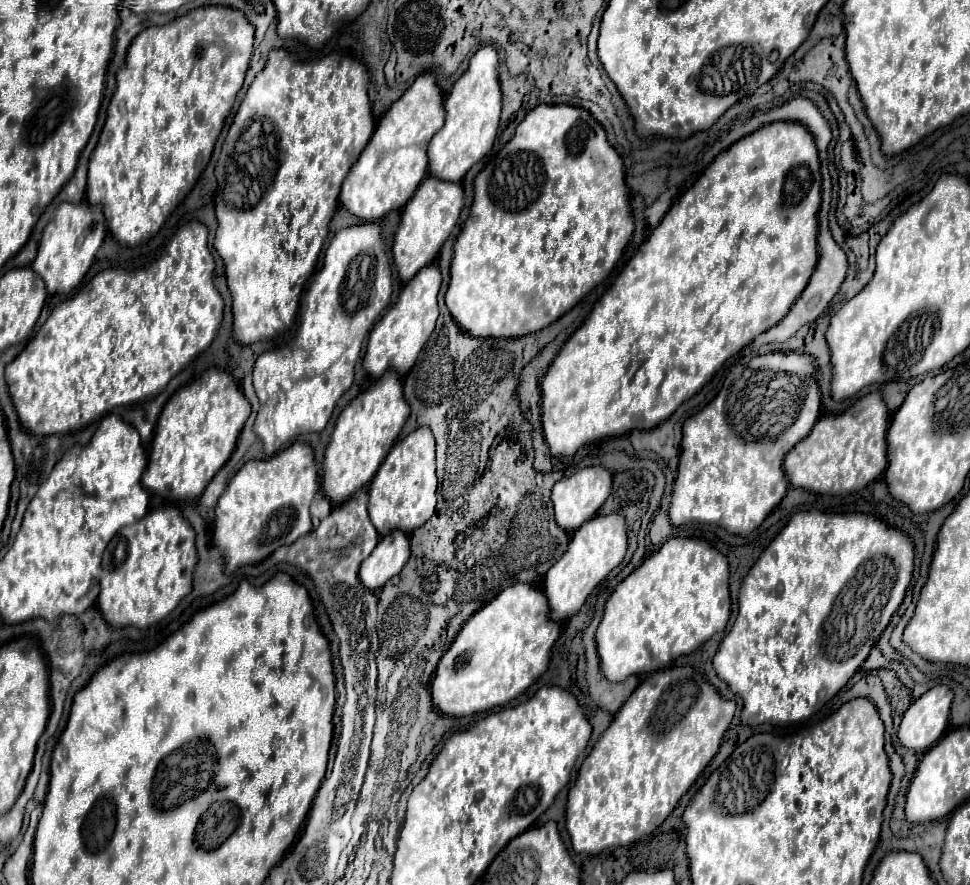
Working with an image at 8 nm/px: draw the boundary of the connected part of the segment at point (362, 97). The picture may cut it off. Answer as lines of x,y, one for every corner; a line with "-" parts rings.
279,49
279,51
269,53
269,61
267,61
265,69
253,79
243,103
239,105
239,109
233,117
233,123
227,131
227,137
225,137
225,143
223,143
223,149
221,149
221,157
215,165
215,177
217,177
215,249
225,263
227,285
229,285
229,291
233,295
233,337
235,337
237,343
251,345
251,343
257,343
257,341
273,339
279,333
285,333
295,325
301,295
305,291
305,285
307,285
309,277
313,275
315,263
319,259
321,247
323,247
325,237
327,237
327,225
329,225
329,221
331,221
331,217
337,209
337,197
339,197
339,191
341,191
341,183
347,177
351,165
355,163
357,151
363,151
365,145
369,143
373,127
375,127
375,123
371,119
371,103
369,103
367,89
369,89
369,75
367,75
367,69
357,59
351,59
347,55
337,55
337,57
327,55
327,57
317,59
317,61
297,61
293,55

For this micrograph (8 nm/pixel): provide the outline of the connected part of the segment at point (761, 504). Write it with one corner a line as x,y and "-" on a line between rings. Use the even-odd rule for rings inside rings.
781,351
757,355
745,367
729,373
719,395
703,411
683,423
679,471
669,505
669,519
673,525
689,521
711,523
733,535
749,535
765,521
783,499
789,485
783,473
785,453
809,435
821,413
821,395
815,375
815,365
809,355

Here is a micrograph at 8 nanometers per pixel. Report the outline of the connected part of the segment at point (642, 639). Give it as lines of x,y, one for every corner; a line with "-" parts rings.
673,537
663,547
647,557
629,577
625,577
605,603
603,619
597,627
597,653
603,675
609,681
625,681
629,675
653,673
665,669
673,659
693,653
711,635
727,627
731,615
729,599
729,565
727,559
703,539

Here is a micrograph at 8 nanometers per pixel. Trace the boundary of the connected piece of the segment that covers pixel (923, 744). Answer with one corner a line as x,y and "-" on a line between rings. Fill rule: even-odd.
937,685
915,699
899,725
899,743
915,753
925,753
933,747
947,727
951,699
953,691
947,685

